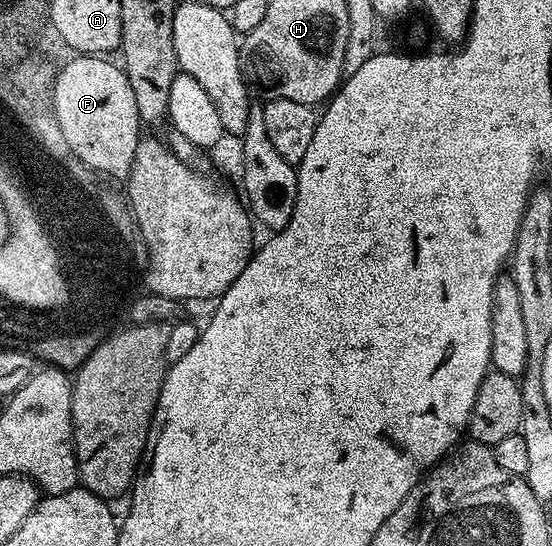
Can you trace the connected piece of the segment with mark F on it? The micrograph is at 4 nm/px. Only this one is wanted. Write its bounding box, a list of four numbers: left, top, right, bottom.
[57,54,142,180]

